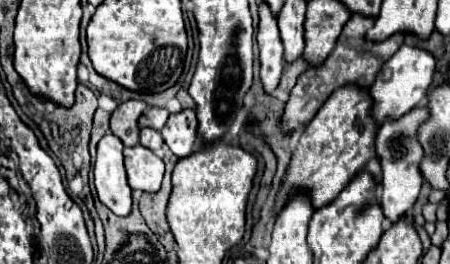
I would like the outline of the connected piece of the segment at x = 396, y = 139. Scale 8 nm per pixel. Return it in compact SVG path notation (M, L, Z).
M423 106L413 108L409 114L405 114L399 120L389 120L385 122L375 138L375 152L381 160L381 168L383 168L383 182L381 182L381 194L379 194L379 204L383 210L383 216L389 222L397 222L401 220L415 204L421 184L423 184L423 176L419 172L419 162L421 162L421 146L417 142L417 126L421 122L425 122L425 118L429 116L429 112Z

